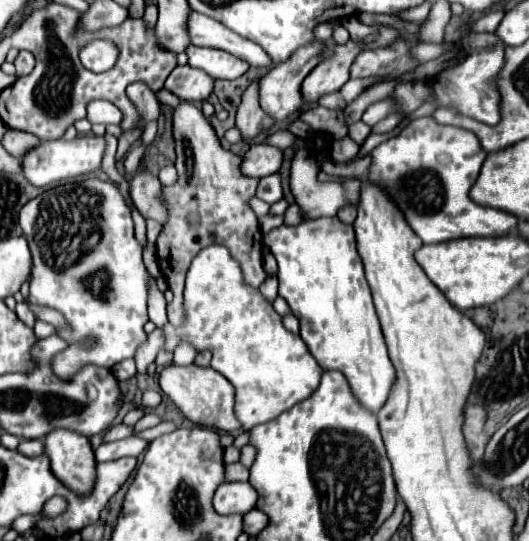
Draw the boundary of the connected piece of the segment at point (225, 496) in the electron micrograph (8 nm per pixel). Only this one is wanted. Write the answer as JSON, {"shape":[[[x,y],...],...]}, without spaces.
{"shape":[[[225,482],[217,488],[213,506],[219,514],[247,514],[257,506],[257,490],[249,482]]]}

